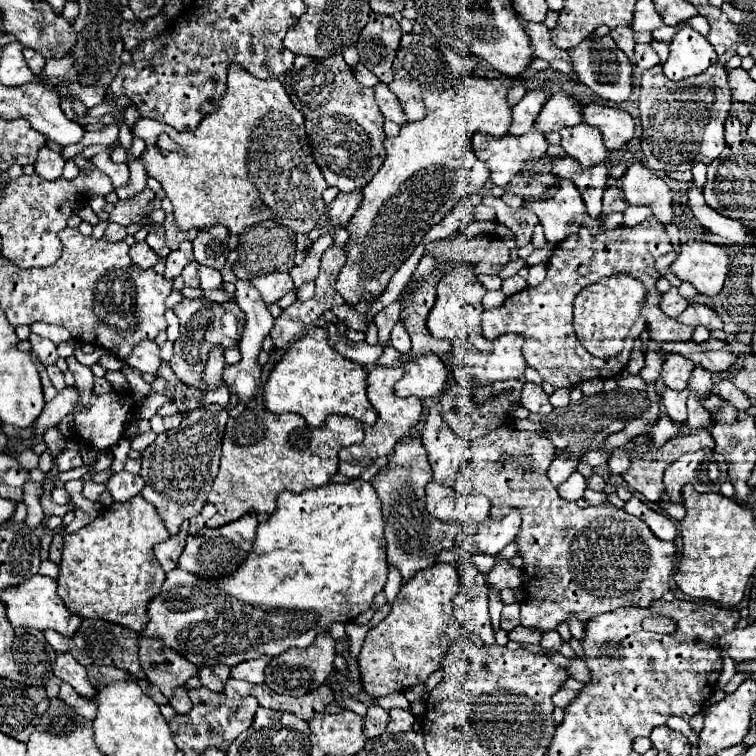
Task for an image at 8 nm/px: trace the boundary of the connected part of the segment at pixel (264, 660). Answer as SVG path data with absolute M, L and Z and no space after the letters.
M258 657L254 661L244 661L236 667L232 667L232 677L234 679L242 679L248 683L264 683L264 669L268 667L268 663L272 661L272 657Z

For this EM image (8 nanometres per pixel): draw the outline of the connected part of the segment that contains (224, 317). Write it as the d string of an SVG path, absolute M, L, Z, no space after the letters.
M182 299L174 307L174 313L180 317L180 337L174 343L174 357L170 359L170 367L180 381L202 389L204 383L200 381L200 373L204 369L208 351L214 345L222 345L224 349L238 345L244 329L244 313L232 301L220 305L208 299Z

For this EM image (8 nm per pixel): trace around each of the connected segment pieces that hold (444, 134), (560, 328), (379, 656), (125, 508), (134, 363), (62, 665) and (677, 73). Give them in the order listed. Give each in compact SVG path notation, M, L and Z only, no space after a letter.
M474 71L472 75L460 79L456 87L450 87L441 93L426 92L422 99L426 105L426 117L418 123L402 125L396 137L384 141L386 159L380 171L372 177L372 183L362 189L364 201L348 223L348 259L336 279L336 291L350 305L356 305L364 295L376 297L384 293L392 275L410 257L426 231L436 225L446 213L450 213L464 197L476 193L490 179L490 173L486 171L488 167L484 163L474 163L474 151L470 147L470 139L474 137L474 133L484 131L490 135L506 135L508 127L512 125L512 107L508 103L508 85L504 83L504 77L494 79Z
M656 219L644 221L640 225L617 227L614 231L590 235L586 227L580 227L576 235L564 239L554 249L554 255L548 261L548 275L544 283L538 287L526 287L524 291L508 297L500 309L488 309L482 315L482 329L486 339L496 339L502 333L518 333L526 339L526 363L534 367L544 381L552 383L556 389L560 387L574 387L588 379L613 378L627 365L630 353L634 349L637 339L637 323L641 328L642 319L636 320L631 331L624 340L622 352L613 360L601 359L584 351L580 341L576 339L576 331L572 327L572 301L582 287L596 283L602 277L614 273L630 273L640 279L650 293L650 303L660 303L662 293L656 289L658 273L654 263L658 257L672 251L672 243L664 231L664 225Z
M436 563L430 569L418 571L416 577L402 585L388 617L368 631L358 655L358 667L366 693L382 697L394 691L404 691L412 685L424 683L430 673L440 669L448 643L462 633L462 627L456 623L452 611L452 597L460 591L458 583L454 563Z
M142 495L128 503L116 503L112 511L66 537L62 551L60 597L70 611L86 619L104 619L128 627L136 633L148 625L148 603L160 593L166 579L164 569L154 557L154 545L170 537L154 505Z
M144 341L138 347L134 347L134 353L124 363L138 369L140 373L156 373L162 363L160 347L154 341Z
M58 653L58 659L54 663L54 675L66 683L70 683L80 695L84 697L96 697L96 689L90 685L86 669L74 659L74 655Z
M678 23L676 29L678 31L674 39L668 43L670 57L664 63L664 73L668 79L680 81L692 75L700 75L716 63L718 55L706 37L694 31L688 23Z

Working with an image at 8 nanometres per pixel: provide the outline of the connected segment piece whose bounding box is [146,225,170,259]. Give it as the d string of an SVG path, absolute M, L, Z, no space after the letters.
M152 225L152 229L150 229L150 233L148 233L148 237L146 237L146 243L156 251L156 255L160 255L162 259L170 253L170 249L166 247L166 243L164 243L164 233L162 233L164 229L162 229L162 225Z

